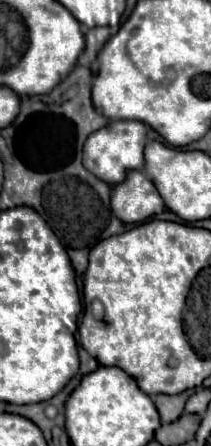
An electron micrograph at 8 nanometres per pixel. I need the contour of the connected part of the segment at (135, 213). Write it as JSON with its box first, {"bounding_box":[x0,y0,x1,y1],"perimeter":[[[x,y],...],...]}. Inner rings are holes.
{"bounding_box":[111,171,165,223],"perimeter":[[[131,171],[123,185],[115,185],[111,193],[111,211],[123,223],[141,223],[165,209],[155,185],[141,173]]]}

